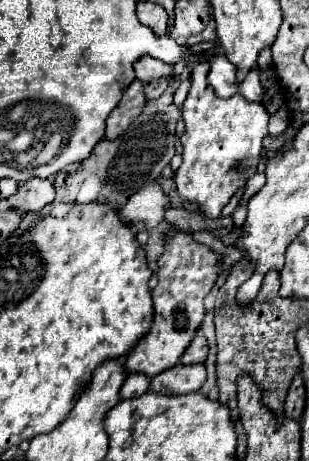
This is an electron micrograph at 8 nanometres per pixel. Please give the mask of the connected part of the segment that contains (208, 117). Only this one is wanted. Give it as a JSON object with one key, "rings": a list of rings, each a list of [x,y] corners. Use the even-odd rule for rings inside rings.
{"rings":[[[200,62],[192,70],[192,86],[188,92],[188,98],[182,108],[184,118],[184,134],[182,134],[182,164],[178,172],[174,174],[176,190],[184,200],[192,200],[200,204],[200,210],[208,218],[218,218],[220,210],[228,204],[228,200],[246,186],[248,178],[256,174],[260,152],[262,152],[262,140],[268,136],[268,112],[264,104],[260,102],[248,102],[244,96],[236,94],[232,98],[220,98],[216,96],[214,88],[208,84],[208,64]]]}

